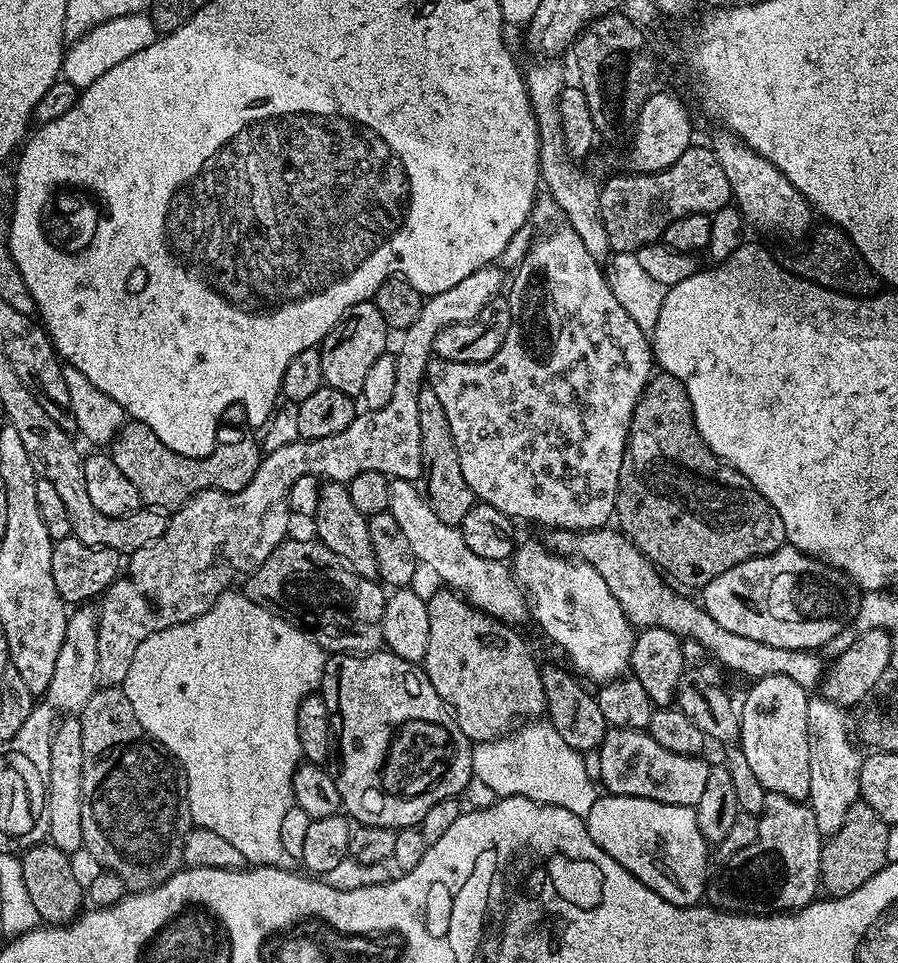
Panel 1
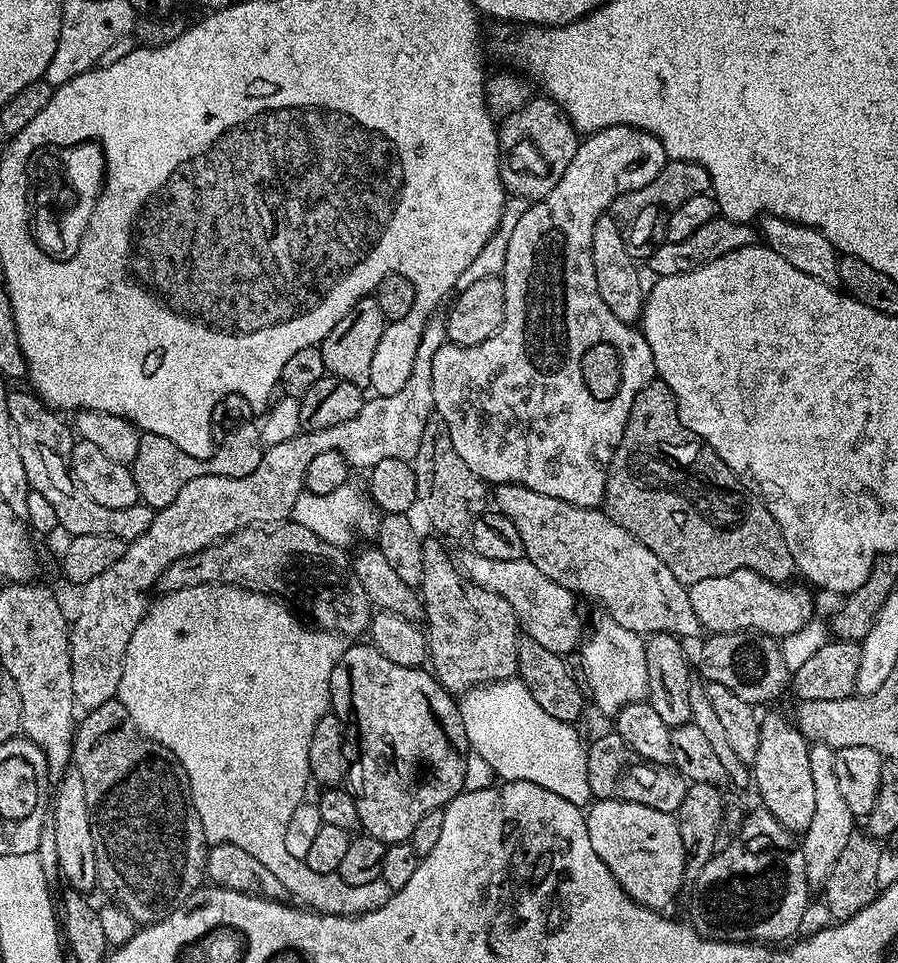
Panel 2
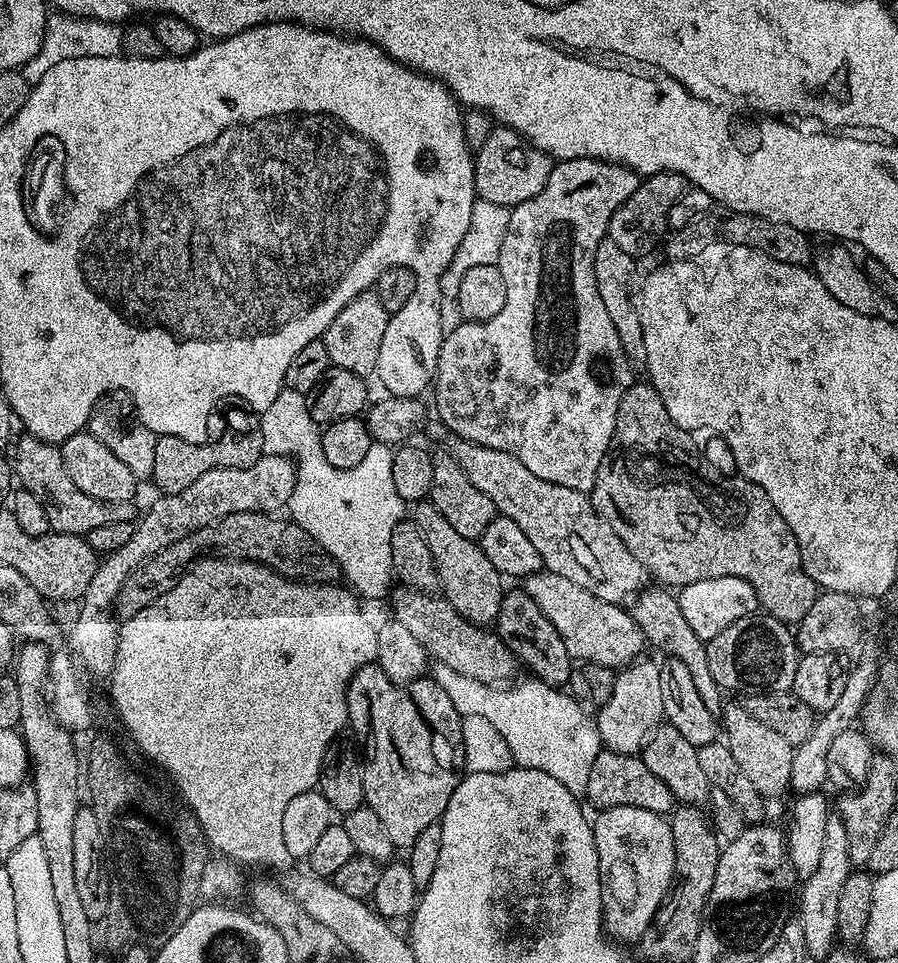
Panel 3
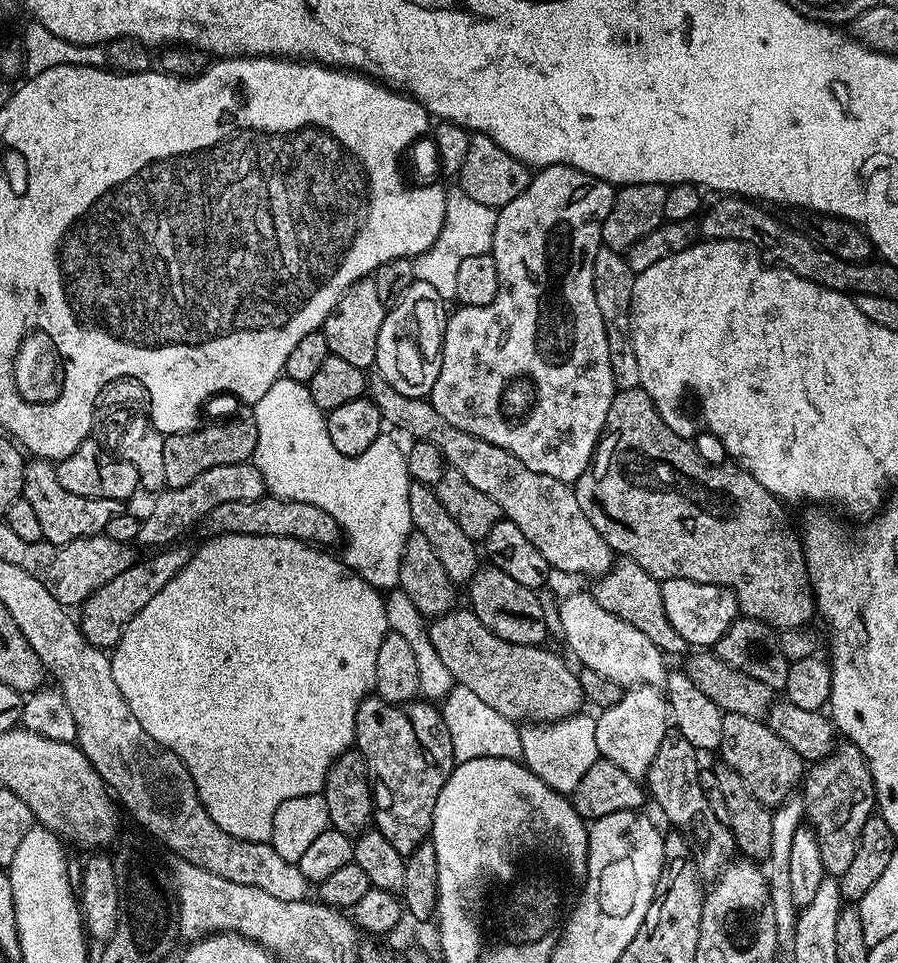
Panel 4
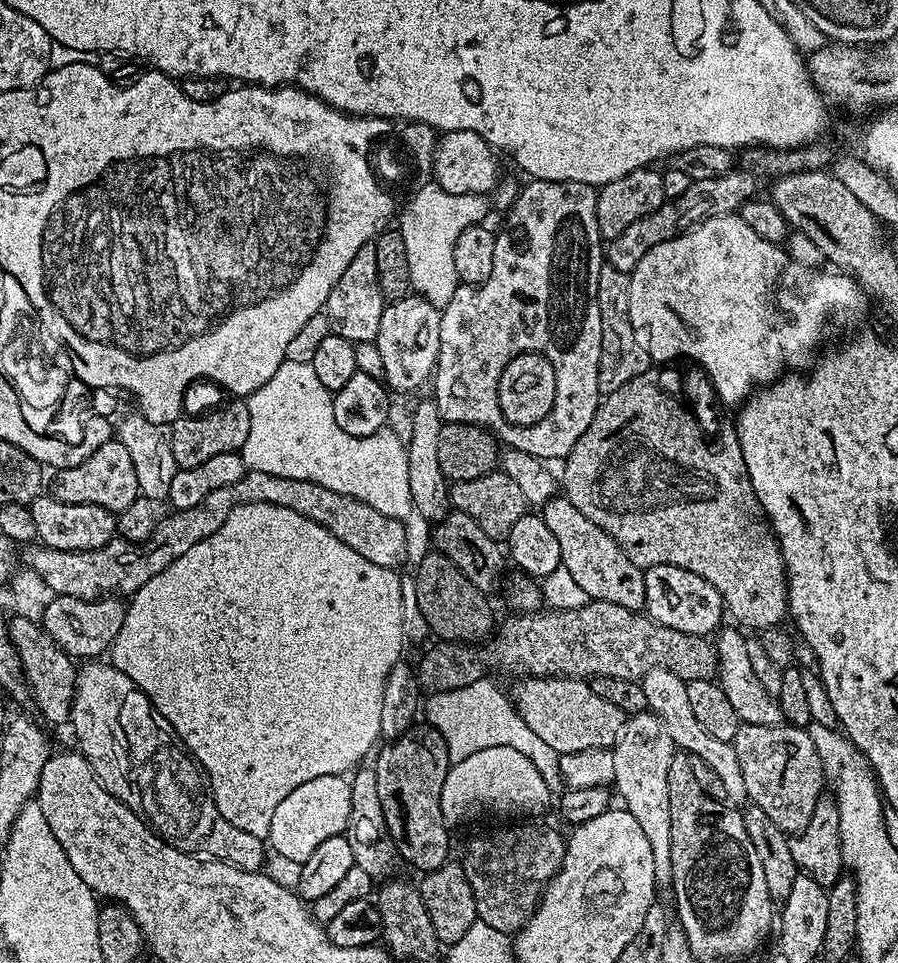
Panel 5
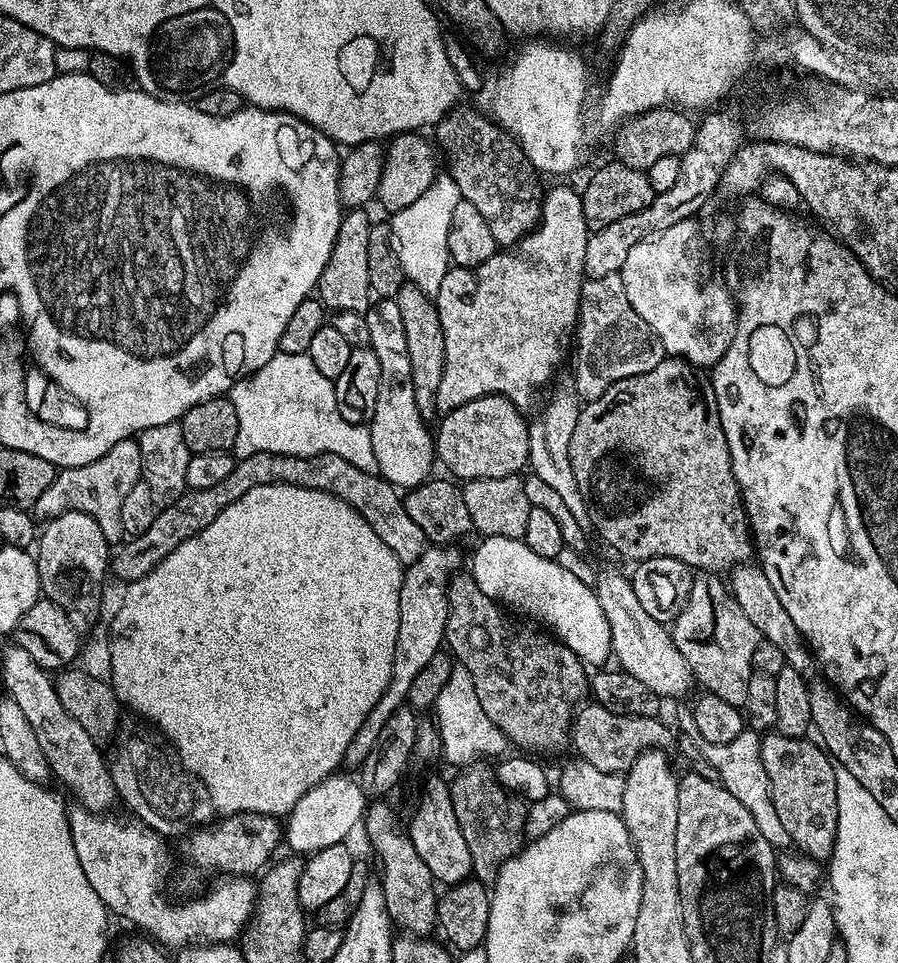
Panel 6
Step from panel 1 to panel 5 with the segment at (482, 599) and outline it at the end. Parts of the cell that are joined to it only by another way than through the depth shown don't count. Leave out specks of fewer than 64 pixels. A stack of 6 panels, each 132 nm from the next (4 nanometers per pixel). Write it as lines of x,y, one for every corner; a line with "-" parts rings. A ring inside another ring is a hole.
655,668
650,670
642,679
642,685
646,694
646,702
653,716
663,722
666,730
670,734
673,745
679,751
687,752
689,756
701,759
707,766
719,775
719,780
726,786
728,800
732,802
742,802
748,800
748,791
746,782
742,782
742,766
738,766
738,754
732,748
731,744
718,742
718,738
710,738
706,734
698,718
694,718
690,698
686,695
688,689
686,681
678,678
678,674
670,674
670,670
665,668

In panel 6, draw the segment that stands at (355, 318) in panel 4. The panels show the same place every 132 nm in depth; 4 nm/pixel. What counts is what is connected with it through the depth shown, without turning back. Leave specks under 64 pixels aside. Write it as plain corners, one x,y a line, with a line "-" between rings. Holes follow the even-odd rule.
348,210
341,215
338,238
334,242
330,262
326,262
326,270
322,270
322,278
318,285
318,299
325,309
333,313
340,311
367,313
370,307
368,299
373,299
374,296
366,270
366,250
370,243
373,221
368,220
366,212

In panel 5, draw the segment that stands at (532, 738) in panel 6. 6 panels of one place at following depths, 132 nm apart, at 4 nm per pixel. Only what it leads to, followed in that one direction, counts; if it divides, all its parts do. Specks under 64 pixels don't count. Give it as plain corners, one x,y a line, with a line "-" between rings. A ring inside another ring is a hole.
429,550
421,558
420,565
415,565
414,571
416,573
418,607
422,612
422,617
428,623
429,633
433,637
439,638
441,641
476,642
487,637
493,631
494,621
492,622
492,608
488,605
489,597
478,591
468,581
466,574
462,574
462,570
458,570
458,566
454,566
454,562
450,562
450,558
446,558
441,552

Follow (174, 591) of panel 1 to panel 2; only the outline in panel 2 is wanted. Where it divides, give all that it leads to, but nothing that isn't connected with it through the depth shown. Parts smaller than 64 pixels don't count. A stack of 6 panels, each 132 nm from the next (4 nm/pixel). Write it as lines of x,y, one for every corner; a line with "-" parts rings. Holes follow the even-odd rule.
429,320
426,330
422,330
418,358
414,358
414,370
410,370
406,386
402,386
398,394
373,395
365,399
362,410
358,410
350,422
330,426
330,430
301,430
294,438
286,438
286,442
265,447
262,462
258,462
258,470
254,470
254,474
246,474
242,478
203,476
194,478
194,482
186,482
178,498
153,515
150,530
131,541
114,566
102,570
98,578
90,578
90,582
79,589
80,609
76,612
76,620
74,616
71,621
68,637
77,705
91,710
102,706
102,702
117,699
124,673
126,646
130,646
130,638
138,622
142,622
148,613
148,591
159,585
160,575
166,566
178,558
200,552
243,528
287,521
294,502
305,491
306,466
310,466
317,454
334,450
342,454
353,469
363,470
371,470
375,464
382,462
382,458
415,461
422,442
422,430
426,430
426,422
434,414
434,354
438,354
447,339
444,320

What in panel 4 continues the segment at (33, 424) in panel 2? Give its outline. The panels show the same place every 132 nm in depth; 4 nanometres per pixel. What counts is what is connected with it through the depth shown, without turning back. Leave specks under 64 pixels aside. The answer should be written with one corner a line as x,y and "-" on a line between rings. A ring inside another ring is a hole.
32,458
24,465
24,494
22,499
30,502
38,522
42,526
44,539
50,544
65,544
78,538
99,536
107,533
110,518
118,518
125,511
123,500
110,498
90,498
82,494
70,494
58,482
56,464
39,458

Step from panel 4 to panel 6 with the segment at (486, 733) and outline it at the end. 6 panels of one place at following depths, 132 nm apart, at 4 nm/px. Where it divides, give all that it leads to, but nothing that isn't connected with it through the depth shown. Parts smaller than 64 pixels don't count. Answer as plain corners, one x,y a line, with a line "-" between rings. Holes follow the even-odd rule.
462,666
453,667
450,678
446,681
446,686
442,687
441,693
438,694
436,701
434,703
434,709
436,709
436,720
434,719
434,727
437,732
440,734
440,752
442,756
445,756
450,763
456,764
455,766
463,766
470,764
476,761
479,761
481,758
488,758
484,756
496,756
499,757
504,747
509,747
510,741
504,737
502,730
498,730
498,726
494,726
494,722
490,722
490,718
486,718
486,710
482,710
482,702
478,702
478,690
474,690
474,678
470,678
470,674

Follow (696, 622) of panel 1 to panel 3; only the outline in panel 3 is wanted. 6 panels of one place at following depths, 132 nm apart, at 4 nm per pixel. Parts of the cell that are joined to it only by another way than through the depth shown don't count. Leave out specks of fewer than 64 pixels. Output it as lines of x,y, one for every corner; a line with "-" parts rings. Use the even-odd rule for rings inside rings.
453,437
451,442
448,450
462,466
467,478
490,498
499,515
513,520
526,534
526,538
530,538
530,543
538,549
547,571
561,575
574,586
600,598
602,602
623,605
644,591
650,580
647,570
642,566
642,562
638,562
638,558
634,558
634,554
630,554
630,550
626,550
626,546
622,546
622,538
618,538
618,534
614,534
614,530
610,530
610,526
606,526
600,519
599,514
593,510
587,493
538,478
537,475
531,474
518,458
506,454
505,451
478,446
460,437

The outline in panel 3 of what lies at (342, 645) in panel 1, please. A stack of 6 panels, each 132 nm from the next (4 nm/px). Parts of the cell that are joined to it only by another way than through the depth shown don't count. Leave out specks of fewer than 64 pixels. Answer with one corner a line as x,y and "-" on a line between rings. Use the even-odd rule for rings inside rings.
239,512
226,514
226,518
218,518
190,534
186,538
178,538
178,542
170,542
166,550
158,550
146,562
139,564
126,578
122,590
116,596
114,609
117,617
127,618
138,614
138,610
146,610
154,598
162,598
174,582
184,575
197,560
215,558
217,560
252,560
255,564
265,564
278,575
288,580
311,582
313,584
331,584
341,579
340,568
333,556
328,555
317,544
316,539
302,526
298,526
291,518
279,520
281,517
266,512

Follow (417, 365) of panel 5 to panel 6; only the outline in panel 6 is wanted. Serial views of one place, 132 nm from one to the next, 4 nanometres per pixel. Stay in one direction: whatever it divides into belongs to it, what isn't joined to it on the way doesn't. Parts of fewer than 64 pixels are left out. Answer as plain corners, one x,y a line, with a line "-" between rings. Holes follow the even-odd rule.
384,298
380,305
369,307
369,345
382,366
382,378
378,382
378,402
374,402
374,418
368,433
374,446
376,472
397,489
416,488
433,475
432,464
436,460
436,445
429,425
421,418
418,402
414,400
414,382
410,366
410,350
406,346
406,329
402,326
402,313
395,299

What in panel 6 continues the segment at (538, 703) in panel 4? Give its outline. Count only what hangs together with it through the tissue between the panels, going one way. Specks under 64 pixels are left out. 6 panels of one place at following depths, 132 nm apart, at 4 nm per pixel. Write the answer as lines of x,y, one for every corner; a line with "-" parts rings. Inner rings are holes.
585,703
575,713
570,744
573,749
576,747
575,755
579,759
590,762
598,770
619,774
627,773
629,766
645,750
667,749
667,744
672,740
672,732
663,724
663,719
655,716
627,716
626,714
611,712
600,703
588,703

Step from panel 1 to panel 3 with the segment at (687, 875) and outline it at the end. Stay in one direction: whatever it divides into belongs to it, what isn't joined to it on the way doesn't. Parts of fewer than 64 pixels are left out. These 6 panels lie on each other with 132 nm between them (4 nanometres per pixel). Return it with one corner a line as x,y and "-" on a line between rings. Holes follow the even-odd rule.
638,806
606,808
592,824
594,842
598,850
600,867
600,906
604,910
604,931
613,941
639,941
652,924
654,914
672,887
674,874
674,838
670,834
668,820
661,813
642,810

